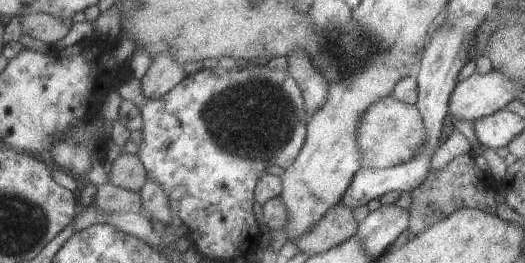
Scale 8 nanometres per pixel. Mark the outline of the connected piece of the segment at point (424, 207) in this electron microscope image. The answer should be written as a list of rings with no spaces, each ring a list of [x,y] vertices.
[[[472,153],[456,155],[443,169],[428,172],[425,179],[410,191],[409,240],[459,208],[475,208],[481,209],[489,215],[495,214],[494,198],[495,193],[500,190],[500,181],[495,179],[486,169],[479,169],[475,165],[474,158]]]

